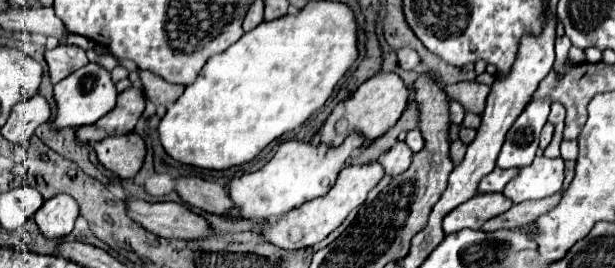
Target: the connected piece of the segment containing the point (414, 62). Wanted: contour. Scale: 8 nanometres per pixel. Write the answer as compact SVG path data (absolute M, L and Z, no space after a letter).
M402 47L398 51L398 61L400 61L400 67L404 71L414 71L420 65L420 55L410 47Z

